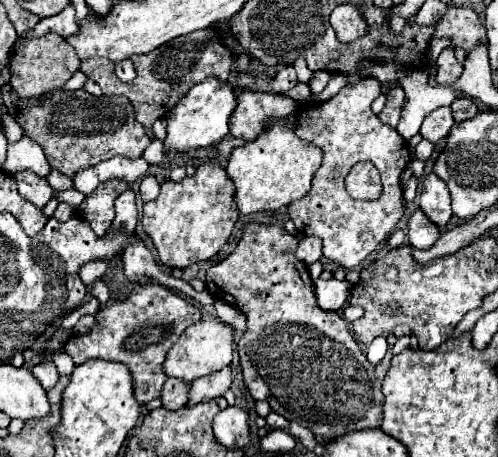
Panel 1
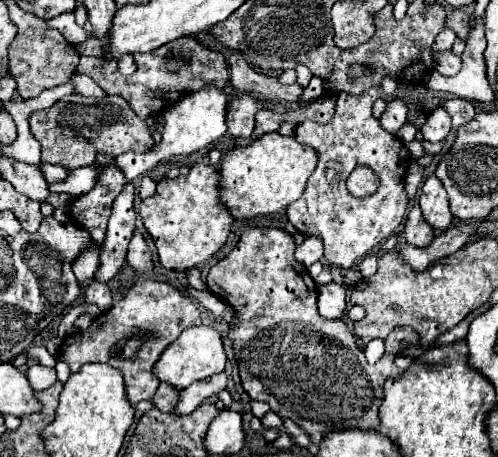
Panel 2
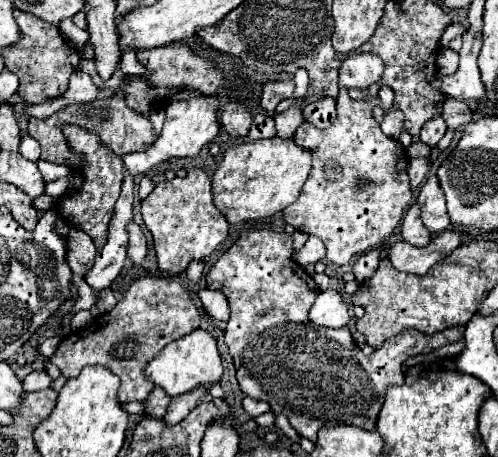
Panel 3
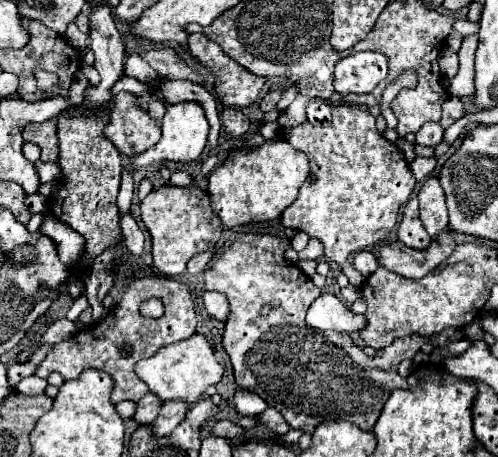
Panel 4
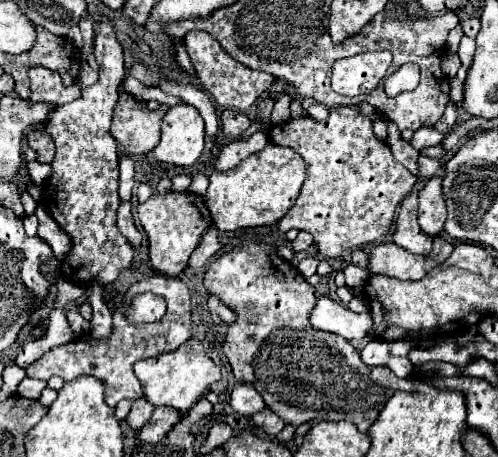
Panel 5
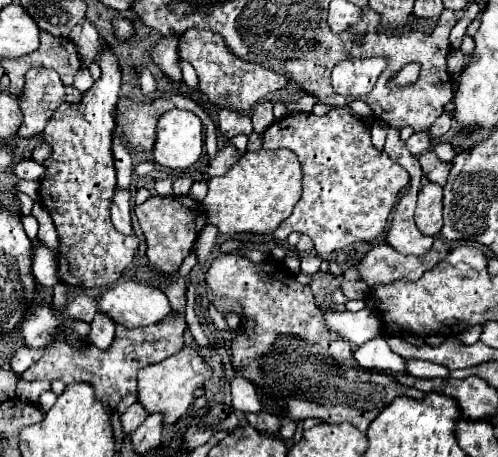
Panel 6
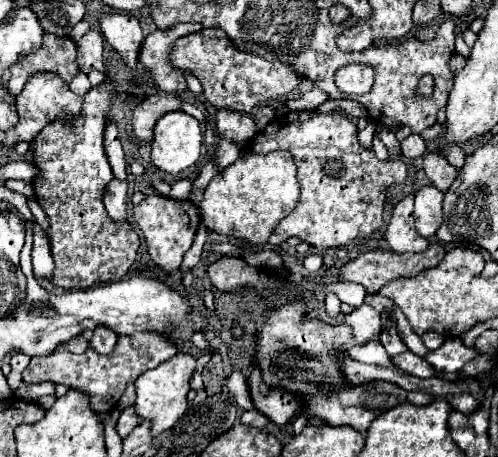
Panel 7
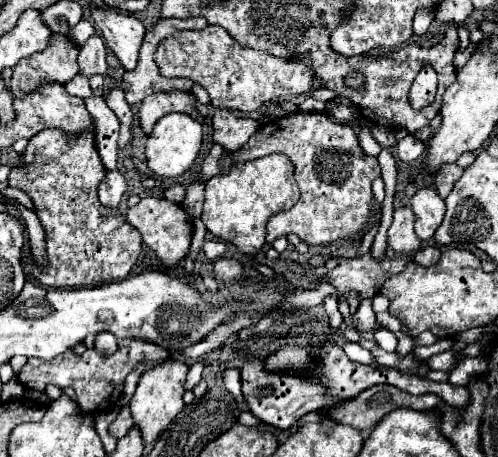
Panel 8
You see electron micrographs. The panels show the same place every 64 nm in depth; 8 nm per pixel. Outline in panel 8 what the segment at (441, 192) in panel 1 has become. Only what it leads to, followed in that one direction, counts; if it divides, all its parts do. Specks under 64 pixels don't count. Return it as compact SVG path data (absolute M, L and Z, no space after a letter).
M420 188L410 198L410 208L416 216L416 234L420 240L430 240L440 226L446 206L444 200L432 188Z

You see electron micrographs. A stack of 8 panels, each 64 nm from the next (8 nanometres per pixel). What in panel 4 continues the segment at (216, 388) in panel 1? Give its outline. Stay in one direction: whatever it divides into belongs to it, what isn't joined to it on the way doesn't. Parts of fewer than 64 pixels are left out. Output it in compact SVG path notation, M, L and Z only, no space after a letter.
M168 402L162 404L156 420L150 424L150 430L154 436L168 436L186 416L188 412L188 404L180 404L180 402Z

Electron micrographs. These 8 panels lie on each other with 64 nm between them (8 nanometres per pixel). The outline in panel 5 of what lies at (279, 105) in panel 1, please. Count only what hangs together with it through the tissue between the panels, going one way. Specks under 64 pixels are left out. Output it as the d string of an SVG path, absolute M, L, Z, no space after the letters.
M224 110L220 114L220 126L226 136L238 138L238 134L242 134L244 130L250 128L250 118L238 110Z

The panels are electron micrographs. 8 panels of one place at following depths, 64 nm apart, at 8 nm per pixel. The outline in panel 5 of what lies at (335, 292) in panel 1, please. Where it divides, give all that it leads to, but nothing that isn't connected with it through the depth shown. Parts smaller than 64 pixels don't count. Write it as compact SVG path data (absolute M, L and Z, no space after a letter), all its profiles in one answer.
M322 296L318 298L316 308L312 312L312 326L344 336L350 342L360 342L372 332L374 322L372 316L360 316L352 312L348 306L340 304L338 300Z

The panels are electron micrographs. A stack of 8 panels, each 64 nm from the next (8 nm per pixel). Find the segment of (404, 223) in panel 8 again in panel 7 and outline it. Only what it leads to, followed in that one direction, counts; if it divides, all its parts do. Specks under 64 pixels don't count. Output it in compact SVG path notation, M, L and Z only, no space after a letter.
M410 194L408 198L404 198L402 202L396 204L390 224L386 228L386 242L398 254L422 252L428 246L428 240L424 240L420 234L416 234L414 216L412 216L412 198L414 198L414 194Z

